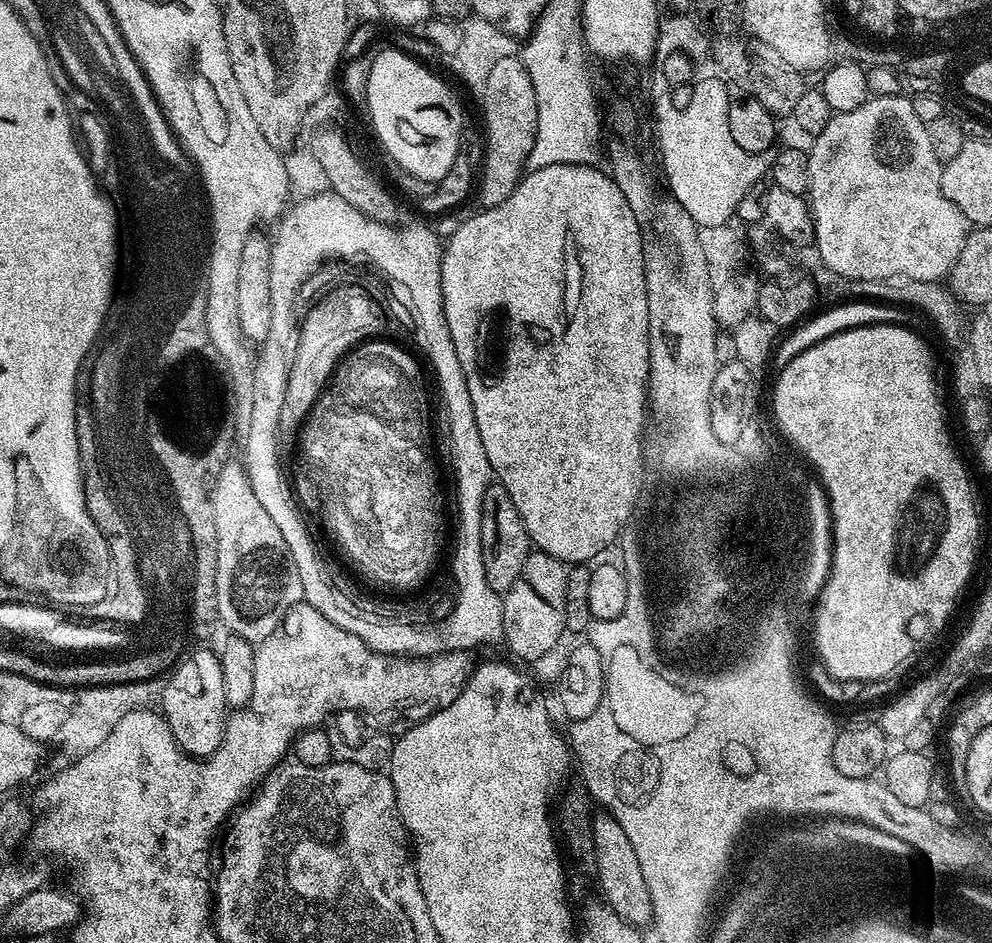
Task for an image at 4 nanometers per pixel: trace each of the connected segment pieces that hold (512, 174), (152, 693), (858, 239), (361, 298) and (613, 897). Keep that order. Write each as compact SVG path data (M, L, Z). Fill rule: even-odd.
M519 55L500 58L487 75L484 84L484 130L491 137L488 148L488 170L484 179L484 197L478 200L481 209L502 206L525 175L530 150L536 145L538 134L538 102L534 98L534 82L526 74L526 66Z
M156 677L142 683L111 684L109 687L67 689L70 719L62 720L48 742L53 745L67 746L73 757L84 756L85 753L101 745L112 727L135 709L151 707L159 701L161 693L166 688L166 678Z
M907 95L899 96L874 96L868 99L858 110L849 112L837 112L833 115L826 130L822 130L811 141L812 148L807 149L808 165L810 166L810 182L806 199L808 207L812 210L812 221L814 222L814 249L820 255L820 260L836 276L845 276L848 282L853 280L887 278L893 274L906 274L907 278L914 278L922 282L943 281L947 277L951 268L958 263L958 256L962 253L962 248L970 231L967 218L942 194L940 185L940 160L934 158L934 149L930 147L930 134L925 117L920 117L916 113L916 108L911 104L913 101Z
M344 286L314 305L301 321L299 346L287 379L285 409L299 418L305 417L331 380L340 361L357 344L377 337L384 326L384 312L362 289Z
M600 814L592 821L592 833L594 834L594 854L596 855L596 875L595 883L600 883L600 892L604 903L613 908L614 914L628 924L635 926L648 926L652 922L652 903L650 902L650 892L646 890L646 880L642 878L642 866L638 866L638 858L634 855L634 846L630 846L630 838L626 838L626 833L622 826L613 816Z

